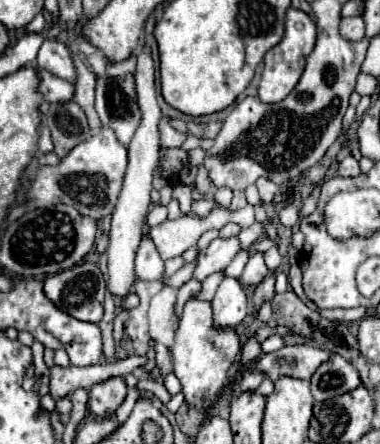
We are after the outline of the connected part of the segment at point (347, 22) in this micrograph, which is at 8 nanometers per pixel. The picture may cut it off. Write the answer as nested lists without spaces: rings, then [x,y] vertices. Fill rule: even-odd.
[[[344,17],[340,21],[340,35],[348,41],[360,41],[364,37],[364,19],[362,17]]]

